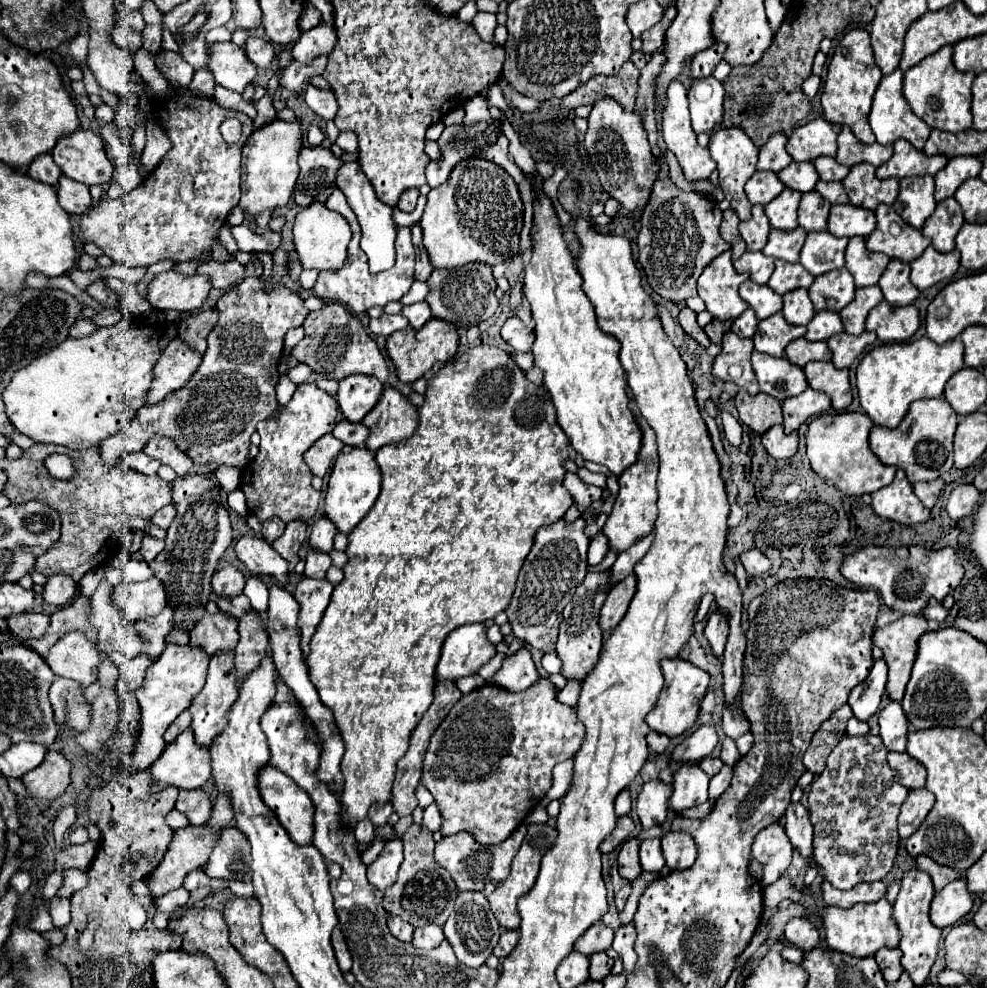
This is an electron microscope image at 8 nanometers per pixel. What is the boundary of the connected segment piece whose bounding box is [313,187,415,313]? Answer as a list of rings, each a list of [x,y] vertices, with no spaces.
[[[335,187],[331,197],[327,199],[327,209],[333,209],[335,213],[343,215],[351,227],[351,241],[349,241],[349,247],[347,247],[347,259],[345,259],[345,265],[337,271],[321,271],[319,273],[319,279],[317,279],[317,285],[315,285],[315,295],[321,297],[323,301],[335,301],[335,303],[341,303],[341,305],[347,305],[351,307],[351,311],[355,313],[363,313],[367,311],[369,307],[373,305],[387,305],[389,301],[399,301],[411,287],[413,283],[413,267],[415,267],[415,247],[411,243],[411,231],[407,227],[399,227],[397,231],[397,241],[395,241],[395,249],[397,249],[397,261],[391,269],[387,271],[379,271],[379,273],[371,273],[369,271],[369,265],[365,253],[359,247],[359,237],[361,237],[361,229],[359,229],[359,223],[357,223],[357,217],[353,213],[353,209],[347,205],[343,193]]]

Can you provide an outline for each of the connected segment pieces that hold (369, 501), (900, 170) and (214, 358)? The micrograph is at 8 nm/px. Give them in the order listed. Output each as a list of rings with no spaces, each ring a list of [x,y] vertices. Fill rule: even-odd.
[[[355,447],[351,453],[339,453],[331,475],[325,497],[325,517],[335,523],[337,531],[349,535],[353,527],[367,515],[381,491],[381,471],[375,463],[375,455],[365,447]]]
[[[895,141],[893,143],[895,151],[893,157],[877,167],[877,177],[879,179],[887,179],[887,177],[911,177],[911,175],[935,175],[937,171],[941,171],[947,165],[947,157],[943,155],[925,155],[923,151],[915,149],[909,141]]]
[[[254,276],[246,277],[217,301],[215,309],[219,309],[219,321],[207,337],[207,351],[199,369],[191,375],[191,381],[187,381],[179,393],[171,393],[167,401],[139,409],[125,433],[101,441],[99,455],[105,465],[115,467],[123,453],[141,451],[155,435],[171,437],[195,465],[205,467],[209,473],[215,473],[219,465],[237,469],[247,465],[251,433],[259,421],[279,409],[275,385],[279,381],[277,365],[285,333],[291,327],[303,325],[309,313],[297,293],[282,284],[272,290],[264,289],[259,280]]]

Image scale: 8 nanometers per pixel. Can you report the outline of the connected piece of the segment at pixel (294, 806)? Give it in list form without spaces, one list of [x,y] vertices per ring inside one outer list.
[[[271,765],[261,769],[259,789],[261,789],[263,801],[275,811],[279,823],[285,827],[289,837],[299,845],[309,845],[311,837],[313,837],[313,815],[315,815],[315,805],[311,805],[311,797],[307,797],[307,793],[303,789],[299,789],[299,785],[295,785],[295,781],[291,781],[291,777],[287,777],[285,773],[281,773],[279,769],[275,769]]]

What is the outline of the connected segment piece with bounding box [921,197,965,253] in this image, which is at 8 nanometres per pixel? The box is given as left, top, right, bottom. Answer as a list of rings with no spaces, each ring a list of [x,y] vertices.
[[[951,197],[947,201],[937,203],[937,209],[925,221],[921,231],[931,239],[931,245],[937,251],[947,253],[947,251],[955,249],[955,235],[959,233],[963,223],[965,223],[963,211],[961,211],[959,203],[955,201],[955,197]]]

